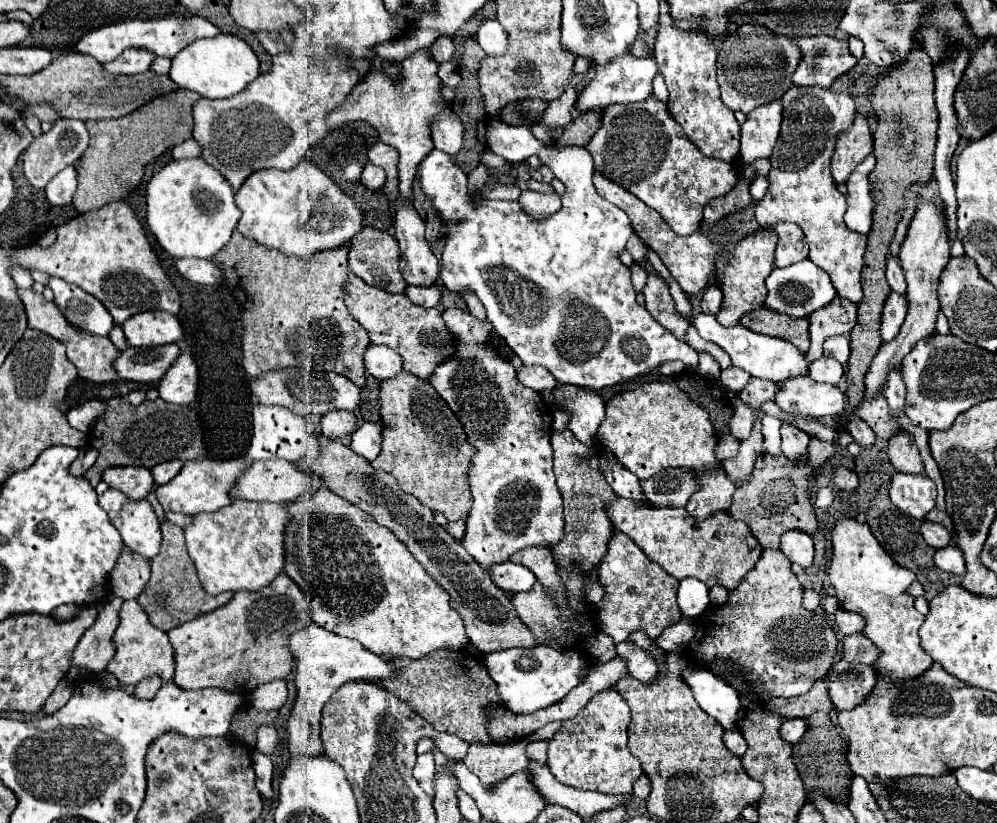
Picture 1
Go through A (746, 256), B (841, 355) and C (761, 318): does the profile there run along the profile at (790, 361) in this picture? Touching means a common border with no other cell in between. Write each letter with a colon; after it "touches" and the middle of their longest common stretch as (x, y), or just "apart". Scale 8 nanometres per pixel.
A: touches (724, 326)
B: apart
C: touches (773, 336)

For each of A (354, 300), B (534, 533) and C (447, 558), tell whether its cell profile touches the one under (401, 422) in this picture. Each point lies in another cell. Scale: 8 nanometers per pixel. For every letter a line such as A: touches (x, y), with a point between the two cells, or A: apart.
A: touches (415, 375)
B: touches (466, 439)
C: touches (401, 488)

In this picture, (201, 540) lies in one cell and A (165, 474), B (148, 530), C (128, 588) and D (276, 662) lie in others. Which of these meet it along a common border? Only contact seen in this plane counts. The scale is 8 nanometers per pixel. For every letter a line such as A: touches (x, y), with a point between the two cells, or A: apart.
A: apart
B: apart
C: apart
D: touches (258, 590)

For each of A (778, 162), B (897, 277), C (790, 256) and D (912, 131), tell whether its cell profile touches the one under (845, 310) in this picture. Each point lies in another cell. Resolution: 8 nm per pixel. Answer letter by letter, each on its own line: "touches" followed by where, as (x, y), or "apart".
A: touches (847, 298)
B: apart
C: apart
D: touches (855, 321)

